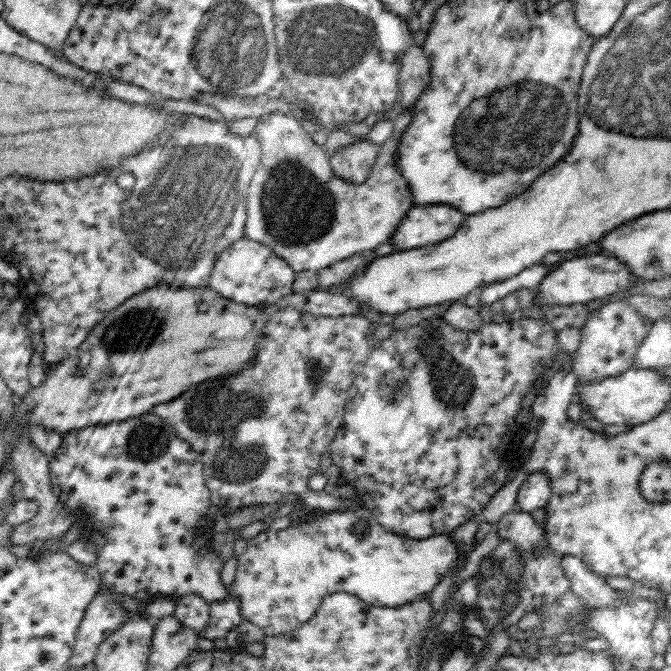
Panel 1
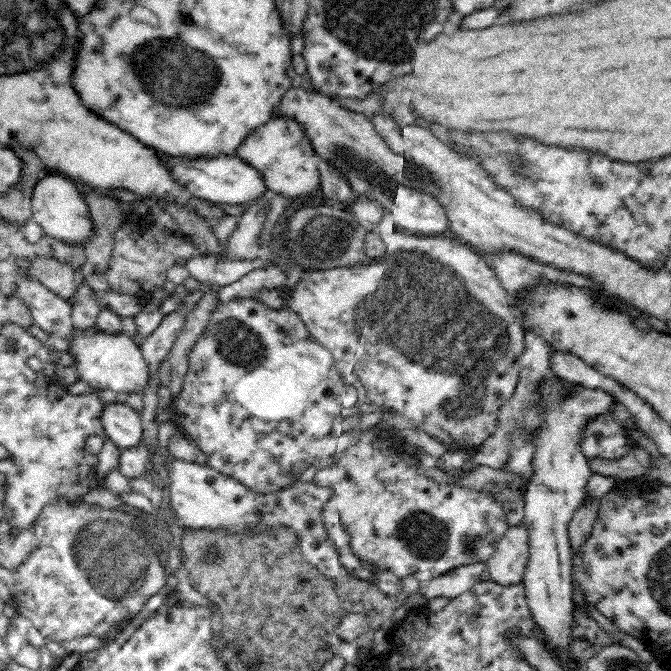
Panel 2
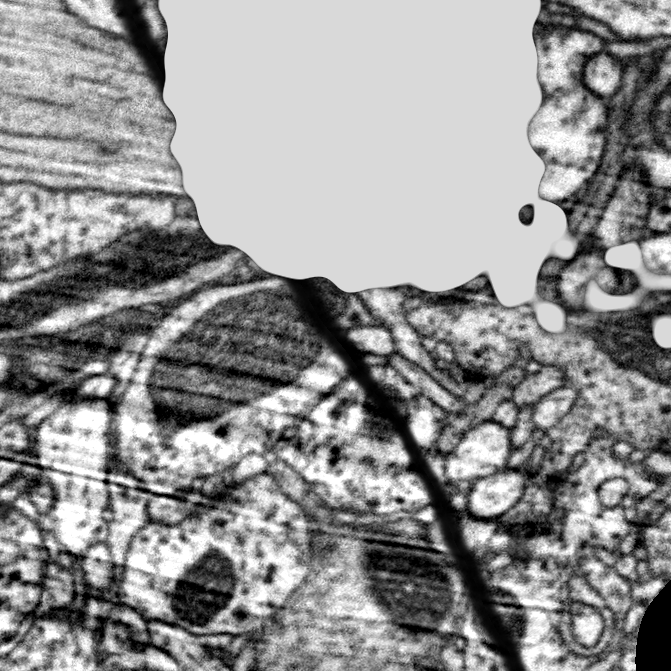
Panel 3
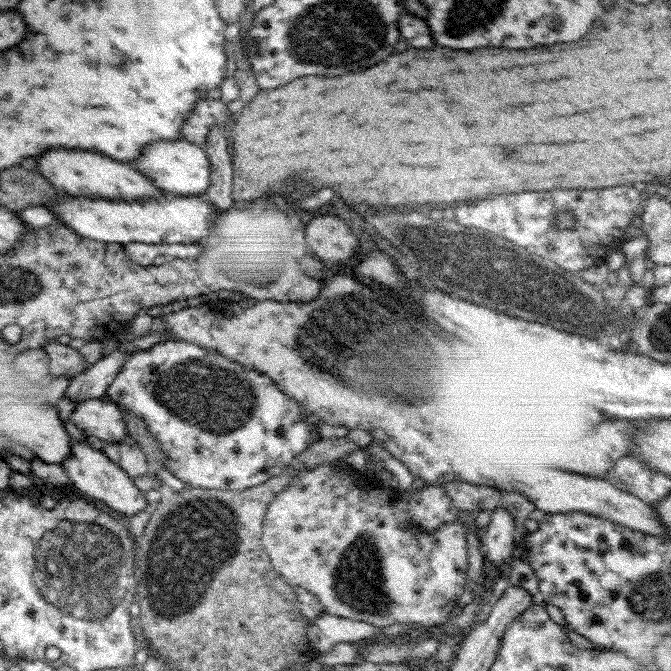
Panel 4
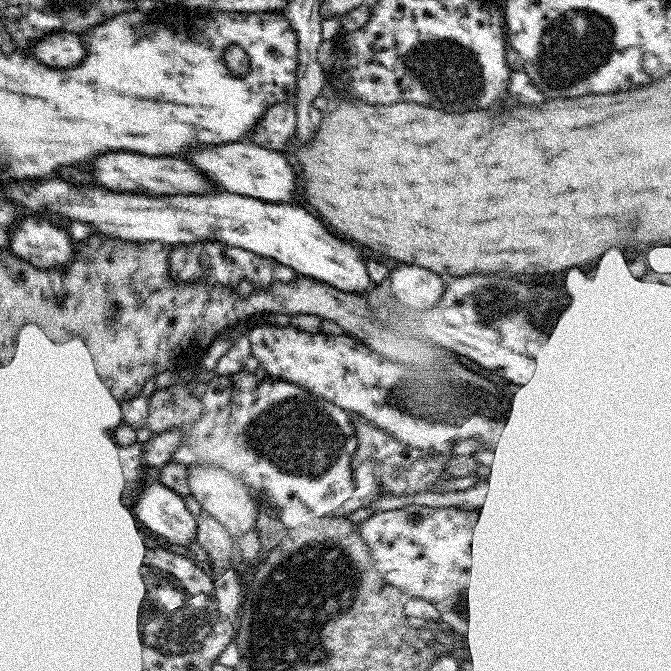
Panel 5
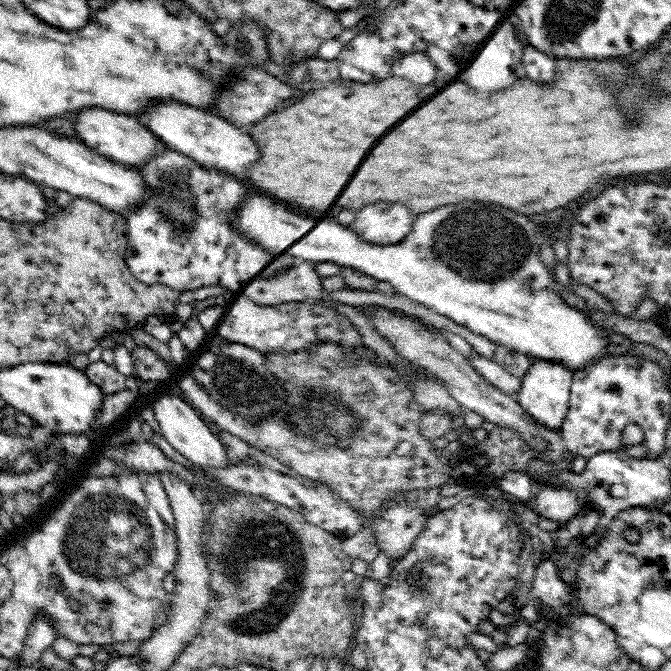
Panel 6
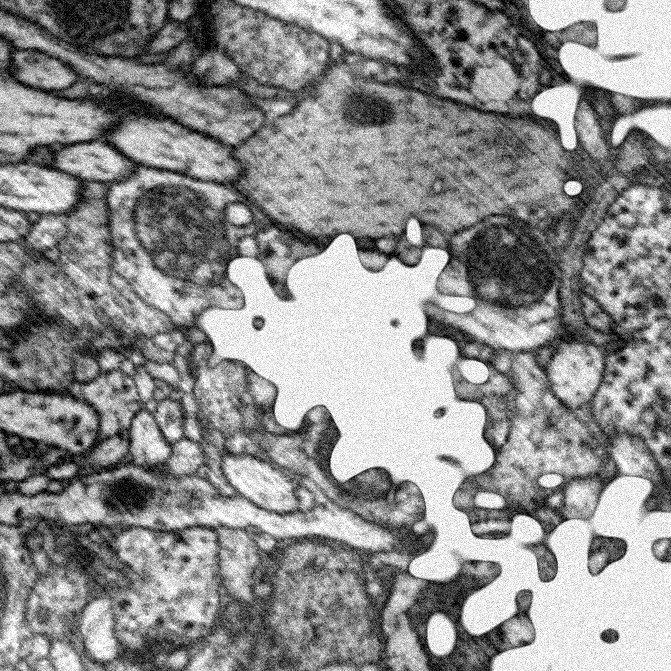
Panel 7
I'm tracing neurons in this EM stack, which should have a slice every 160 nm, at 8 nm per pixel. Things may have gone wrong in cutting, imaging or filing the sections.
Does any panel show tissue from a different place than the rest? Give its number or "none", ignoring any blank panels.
none

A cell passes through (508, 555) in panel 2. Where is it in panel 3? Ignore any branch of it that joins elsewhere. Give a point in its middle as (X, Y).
(97, 568)

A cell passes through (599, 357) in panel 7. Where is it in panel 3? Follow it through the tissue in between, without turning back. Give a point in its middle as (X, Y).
(71, 446)

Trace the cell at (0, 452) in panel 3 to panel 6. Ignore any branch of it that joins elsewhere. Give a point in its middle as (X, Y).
(612, 392)

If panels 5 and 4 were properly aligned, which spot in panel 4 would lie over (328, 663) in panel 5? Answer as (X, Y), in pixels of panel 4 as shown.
(215, 610)

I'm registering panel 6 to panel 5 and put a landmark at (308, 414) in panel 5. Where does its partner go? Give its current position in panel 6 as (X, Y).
(247, 370)

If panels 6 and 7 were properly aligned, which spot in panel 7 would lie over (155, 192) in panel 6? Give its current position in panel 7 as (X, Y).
(161, 221)

